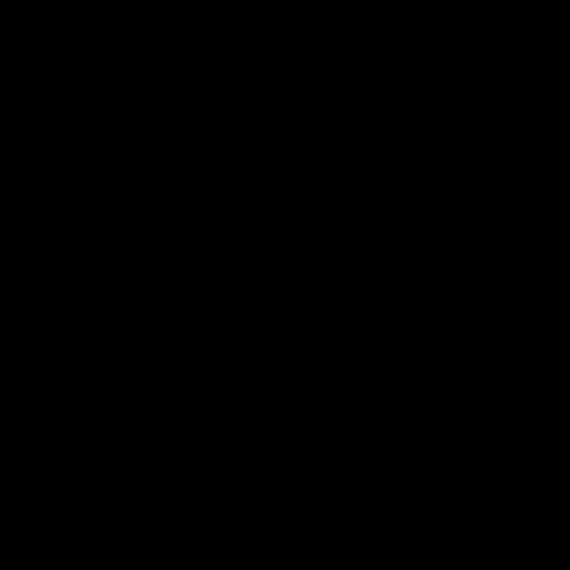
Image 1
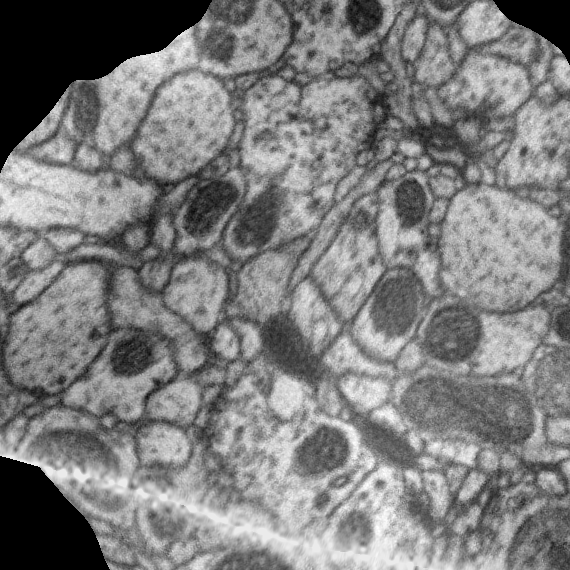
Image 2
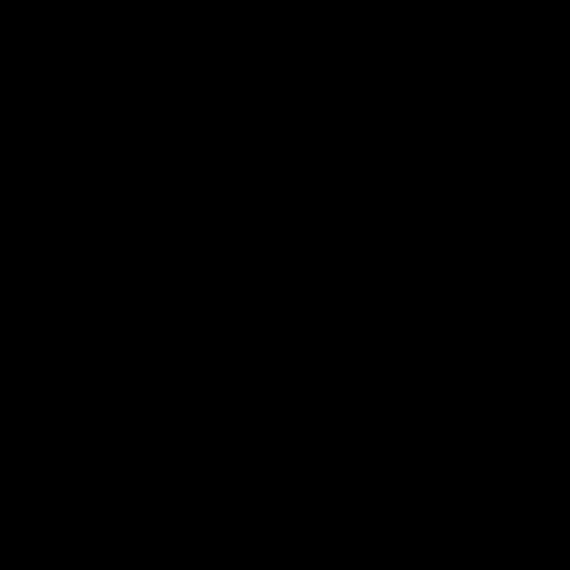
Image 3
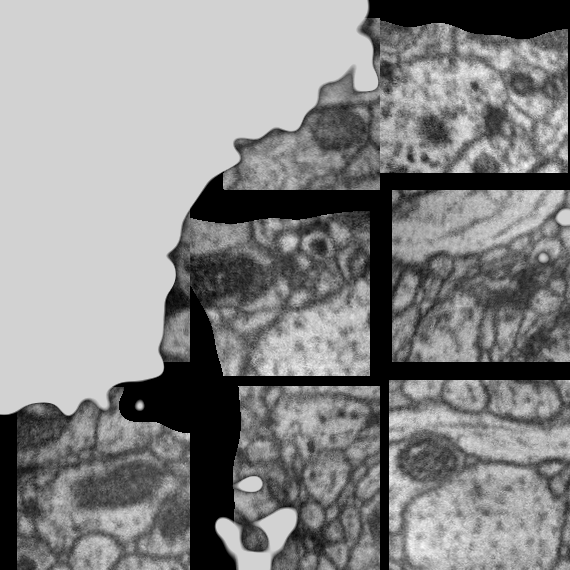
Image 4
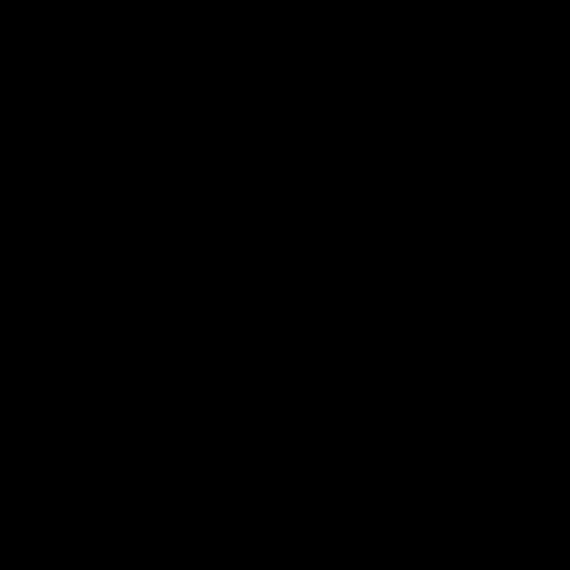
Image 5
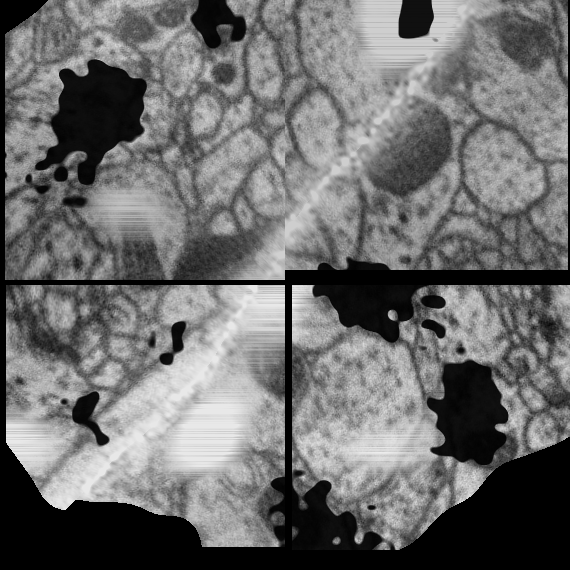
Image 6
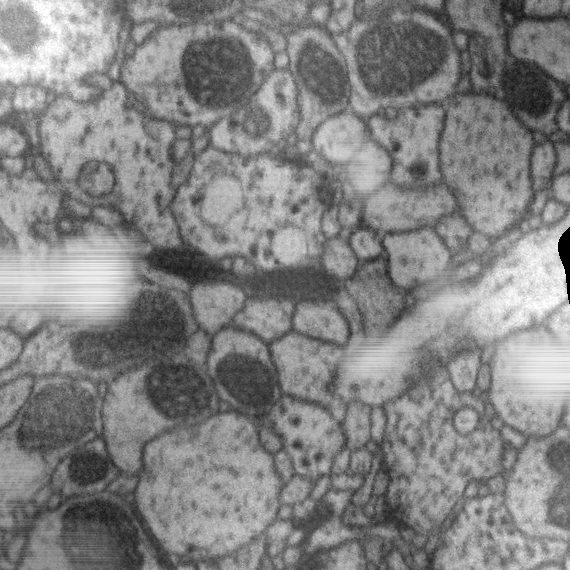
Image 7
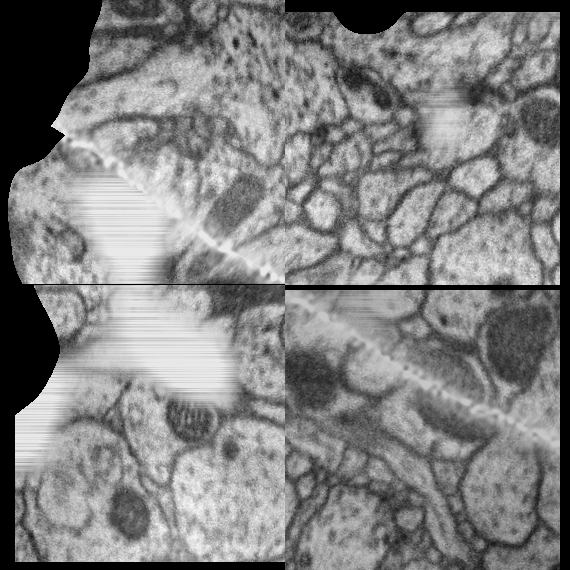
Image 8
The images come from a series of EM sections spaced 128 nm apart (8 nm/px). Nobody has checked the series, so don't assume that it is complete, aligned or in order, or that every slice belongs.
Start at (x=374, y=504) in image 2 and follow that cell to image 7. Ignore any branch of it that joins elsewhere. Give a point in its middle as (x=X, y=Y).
(x=110, y=131)

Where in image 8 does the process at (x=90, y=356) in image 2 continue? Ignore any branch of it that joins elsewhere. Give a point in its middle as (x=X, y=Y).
(x=486, y=266)

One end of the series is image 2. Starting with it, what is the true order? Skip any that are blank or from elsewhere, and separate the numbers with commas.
2, 7, 4, 6, 8

